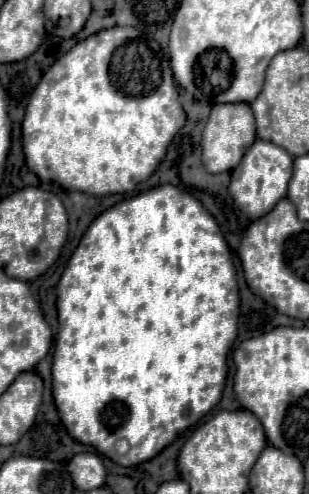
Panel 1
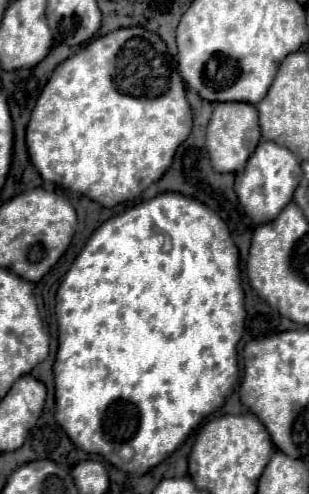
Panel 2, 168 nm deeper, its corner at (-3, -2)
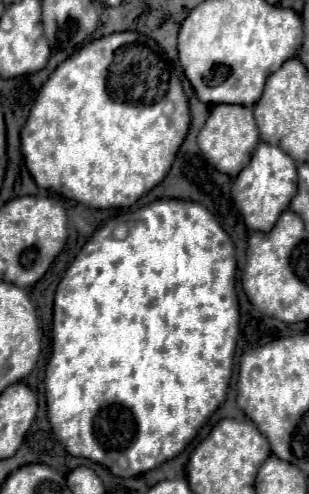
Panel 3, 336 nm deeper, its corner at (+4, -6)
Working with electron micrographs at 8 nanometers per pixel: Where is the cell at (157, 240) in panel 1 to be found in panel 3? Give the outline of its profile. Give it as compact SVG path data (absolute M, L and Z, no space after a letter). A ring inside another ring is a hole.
M158 199L142 209L127 211L118 218L108 220L100 231L94 233L94 237L82 247L82 251L76 255L74 263L68 267L66 275L58 283L54 295L52 357L46 365L48 421L52 425L54 435L62 441L70 455L86 457L90 461L106 465L120 477L136 477L162 465L168 459L174 459L178 453L184 451L184 447L198 435L200 427L226 399L234 363L234 349L240 335L240 312L234 283L234 243L220 227L220 223L216 223L214 215L200 203L184 199Z

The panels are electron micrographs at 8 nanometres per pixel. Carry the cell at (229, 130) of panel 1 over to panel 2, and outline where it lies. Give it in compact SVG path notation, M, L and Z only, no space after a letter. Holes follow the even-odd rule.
M217 103L213 117L207 127L209 161L217 173L237 173L243 171L251 151L257 147L261 137L257 109L251 103Z

